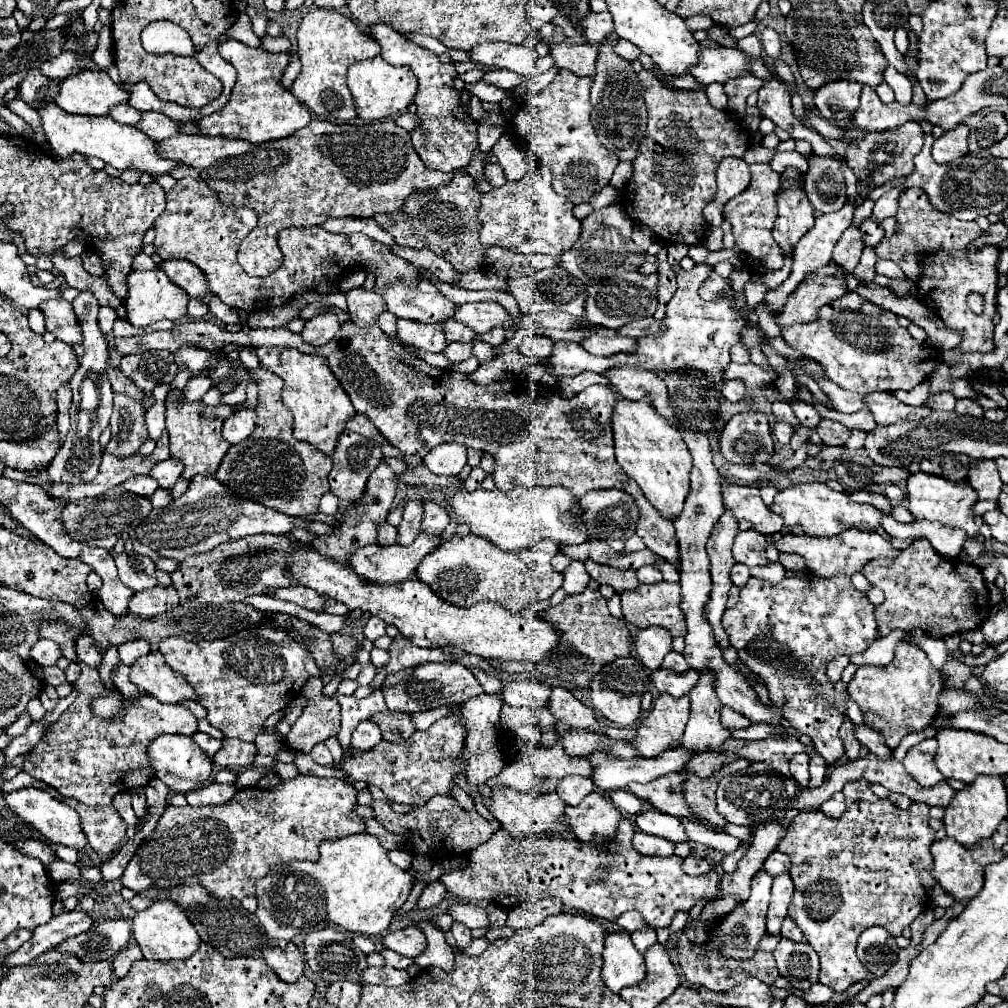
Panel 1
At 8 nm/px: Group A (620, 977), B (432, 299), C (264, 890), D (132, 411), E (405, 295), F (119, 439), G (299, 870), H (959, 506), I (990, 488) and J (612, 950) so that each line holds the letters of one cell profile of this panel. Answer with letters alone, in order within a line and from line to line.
A J
B E
C G
D F
H
I

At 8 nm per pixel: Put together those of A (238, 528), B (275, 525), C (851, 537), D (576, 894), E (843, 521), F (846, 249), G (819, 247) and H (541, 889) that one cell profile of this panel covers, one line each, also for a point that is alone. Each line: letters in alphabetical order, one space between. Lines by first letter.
A B
C
D H
E
F
G

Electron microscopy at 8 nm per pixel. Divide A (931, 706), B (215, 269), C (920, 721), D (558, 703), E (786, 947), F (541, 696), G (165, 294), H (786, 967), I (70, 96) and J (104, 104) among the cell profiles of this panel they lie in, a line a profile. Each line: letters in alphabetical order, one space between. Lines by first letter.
A C
B
D
E H
F
G
I J

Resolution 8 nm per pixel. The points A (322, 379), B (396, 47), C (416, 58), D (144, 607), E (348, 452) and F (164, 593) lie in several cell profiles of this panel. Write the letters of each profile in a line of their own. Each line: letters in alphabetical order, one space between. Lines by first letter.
A
B C
D F
E

